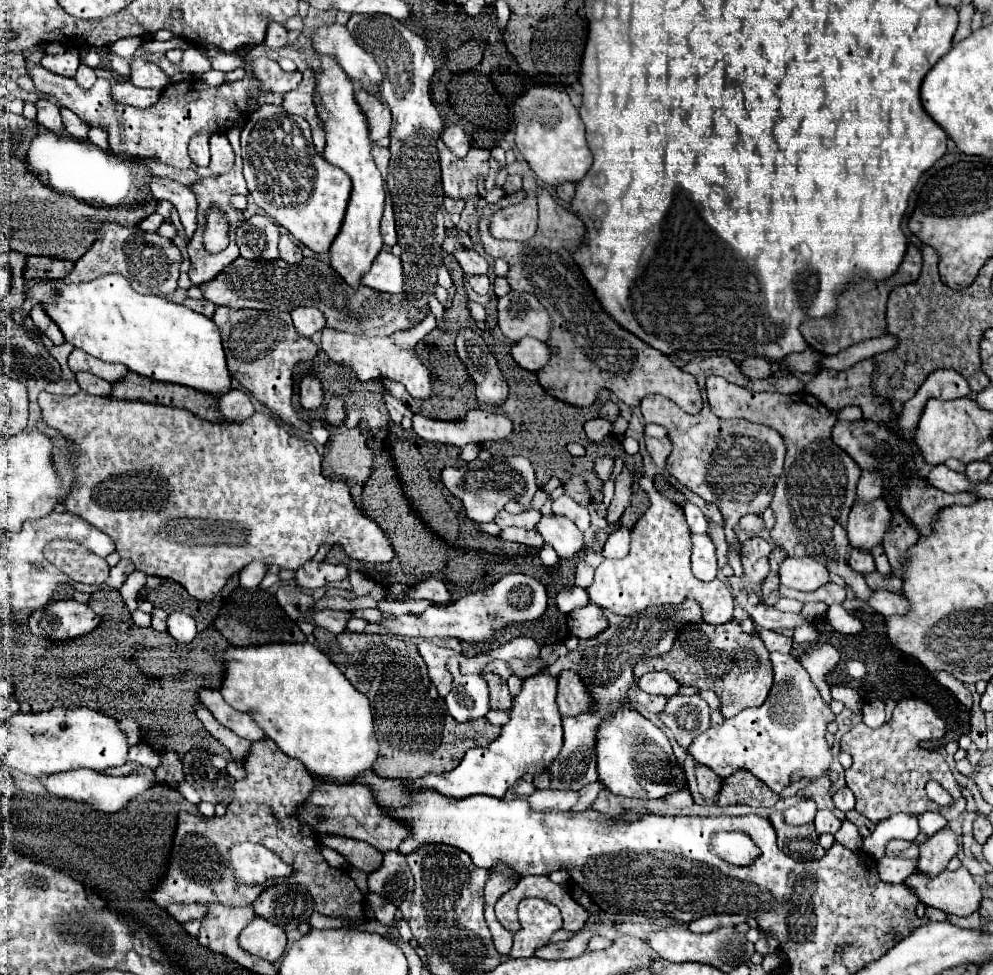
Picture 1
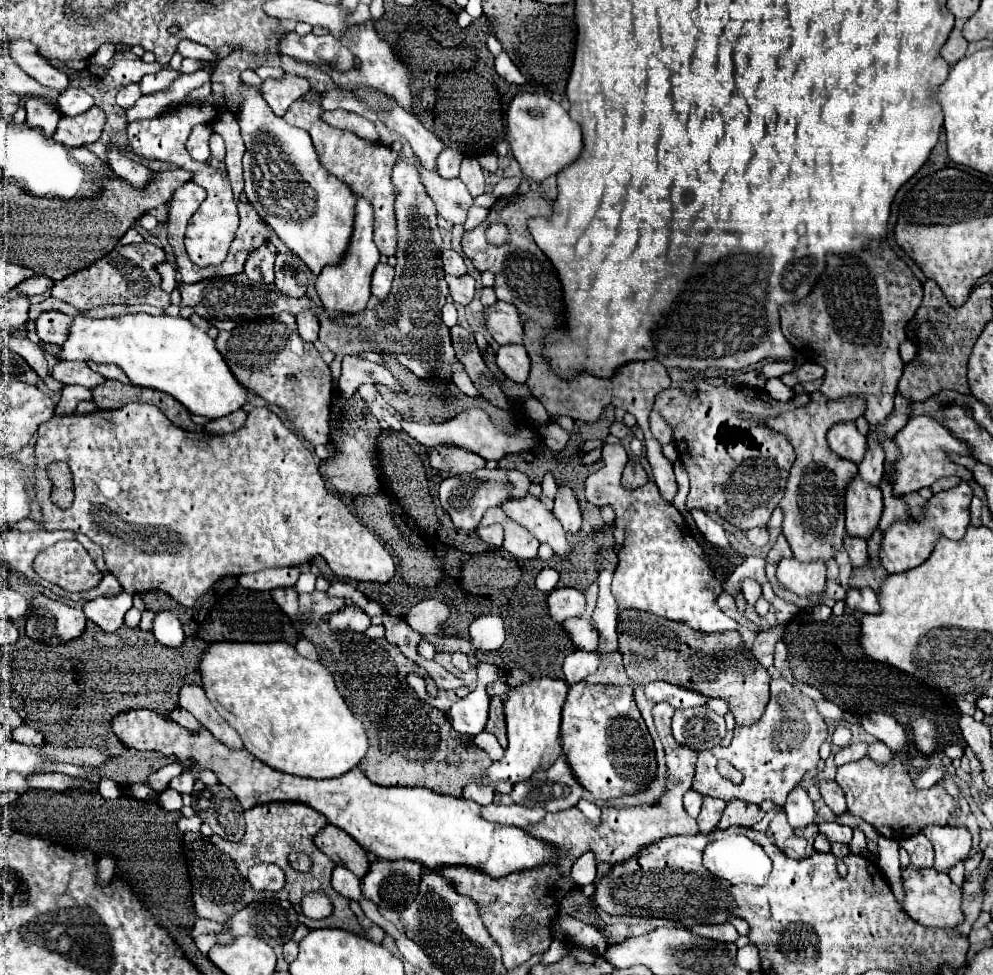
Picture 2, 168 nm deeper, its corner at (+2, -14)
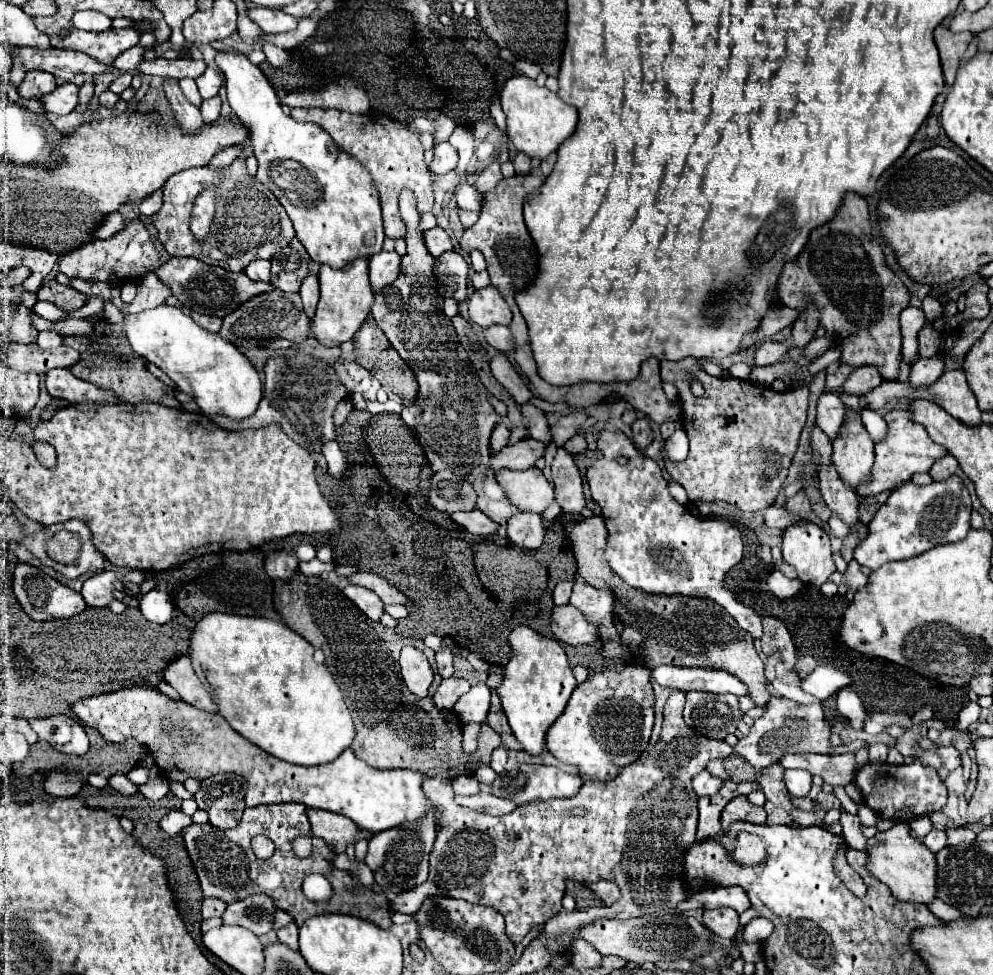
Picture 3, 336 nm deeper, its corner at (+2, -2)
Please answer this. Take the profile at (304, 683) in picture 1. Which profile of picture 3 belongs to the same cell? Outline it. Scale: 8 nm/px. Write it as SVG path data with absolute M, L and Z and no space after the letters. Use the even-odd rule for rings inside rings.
M212 613L196 623L190 659L198 678L220 707L220 715L234 731L282 761L294 765L324 765L332 763L340 751L352 745L356 729L332 673L326 665L316 663L312 653L314 647L282 621Z

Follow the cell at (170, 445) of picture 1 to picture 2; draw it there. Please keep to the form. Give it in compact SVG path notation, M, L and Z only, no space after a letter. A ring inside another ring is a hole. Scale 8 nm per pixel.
M128 403L122 409L116 411L94 411L90 415L66 415L66 417L52 417L50 421L42 423L38 427L38 441L36 441L36 469L34 469L34 491L36 501L42 509L42 525L48 531L56 529L72 529L88 535L94 543L98 543L104 551L104 561L108 571L118 579L124 591L128 593L144 593L144 591L164 591L170 597L174 597L178 603L186 607L194 607L200 601L200 595L204 595L218 579L226 575L244 575L244 573L256 573L260 569L268 567L296 567L300 563L308 563L312 557L320 555L328 561L330 569L338 577L348 577L354 581L378 581L388 583L394 575L394 561L384 549L384 545L364 527L356 521L356 517L346 509L346 505L330 495L324 487L324 481L320 477L318 465L312 457L312 453L302 445L302 441L266 407L254 409L248 415L246 427L240 429L234 435L210 435L210 433L188 433L180 427L176 427L170 419L164 417L164 413L158 407L144 405L144 403ZM52 461L64 461L72 471L74 481L74 503L70 509L58 509L50 501L50 479L46 477L46 465Z

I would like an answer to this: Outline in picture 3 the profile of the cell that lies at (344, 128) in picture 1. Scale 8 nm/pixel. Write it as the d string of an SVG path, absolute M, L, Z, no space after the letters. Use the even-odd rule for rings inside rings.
M360 257L338 271L334 271L330 265L320 265L318 281L320 281L320 303L316 309L316 319L312 319L312 333L326 347L336 347L354 337L354 333L366 321L370 307L374 303L372 287L368 283L368 257Z

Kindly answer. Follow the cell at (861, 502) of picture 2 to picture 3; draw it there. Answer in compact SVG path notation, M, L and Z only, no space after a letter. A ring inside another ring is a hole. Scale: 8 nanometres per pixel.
M858 415L844 423L844 435L834 439L832 463L840 479L852 489L858 491L860 485L872 479L874 465L874 443L868 439L868 433L862 427Z

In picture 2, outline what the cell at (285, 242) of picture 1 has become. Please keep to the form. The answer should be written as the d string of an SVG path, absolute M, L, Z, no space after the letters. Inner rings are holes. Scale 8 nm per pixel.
M276 253L274 285L282 295L300 297L306 293L306 265L292 253Z

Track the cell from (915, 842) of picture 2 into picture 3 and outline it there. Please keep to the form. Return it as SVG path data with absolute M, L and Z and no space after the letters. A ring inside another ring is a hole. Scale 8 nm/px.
M930 831L930 833L922 839L922 843L924 843L932 853L938 853L940 849L946 847L946 833L944 833L944 831Z

